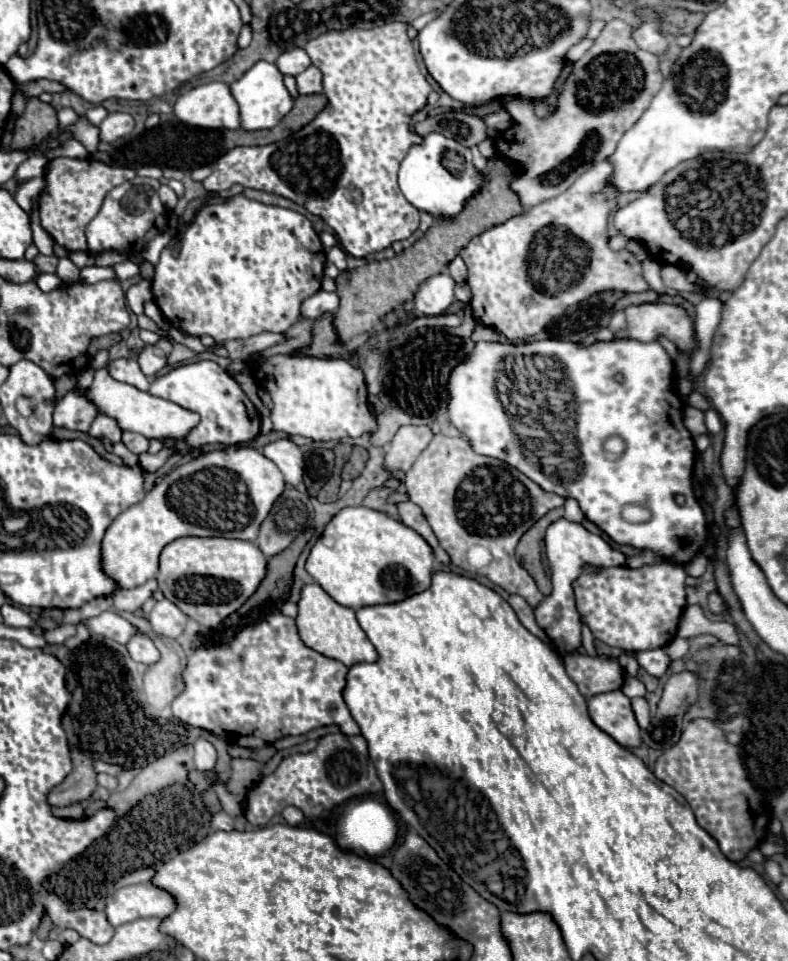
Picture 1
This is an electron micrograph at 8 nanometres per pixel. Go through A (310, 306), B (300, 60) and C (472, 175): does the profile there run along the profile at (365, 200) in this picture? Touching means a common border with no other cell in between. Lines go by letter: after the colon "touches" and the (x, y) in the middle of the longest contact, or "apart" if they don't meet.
A: apart
B: touches (308, 55)
C: touches (398, 181)

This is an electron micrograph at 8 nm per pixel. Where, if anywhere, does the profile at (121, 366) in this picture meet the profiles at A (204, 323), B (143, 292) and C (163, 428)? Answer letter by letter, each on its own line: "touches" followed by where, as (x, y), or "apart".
A: apart
B: apart
C: touches (124, 382)

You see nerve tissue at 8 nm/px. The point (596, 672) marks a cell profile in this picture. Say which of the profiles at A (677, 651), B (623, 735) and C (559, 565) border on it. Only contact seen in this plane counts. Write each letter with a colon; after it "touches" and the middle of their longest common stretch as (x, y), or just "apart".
A: apart
B: touches (603, 692)
C: touches (571, 653)

